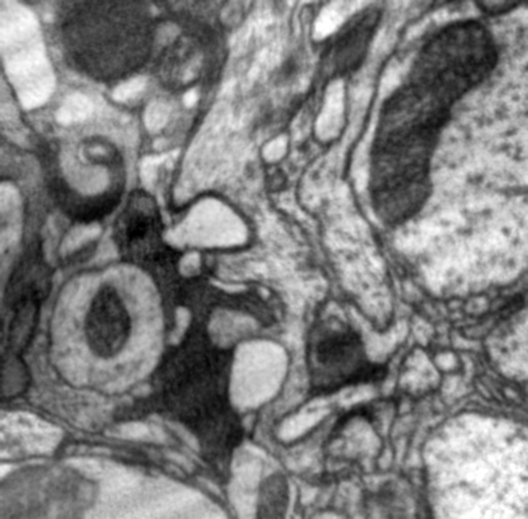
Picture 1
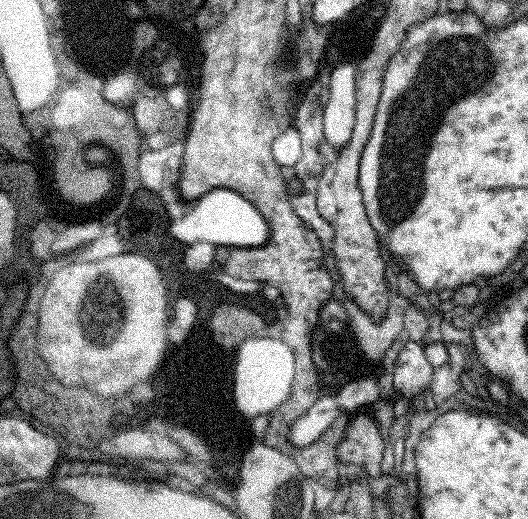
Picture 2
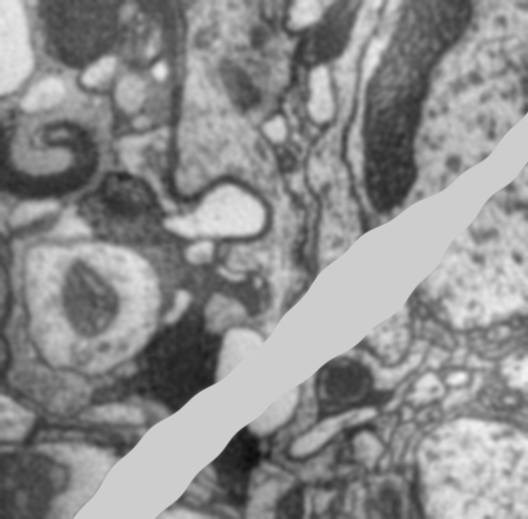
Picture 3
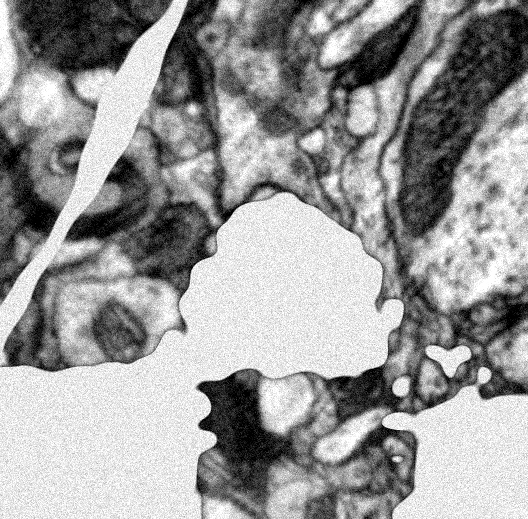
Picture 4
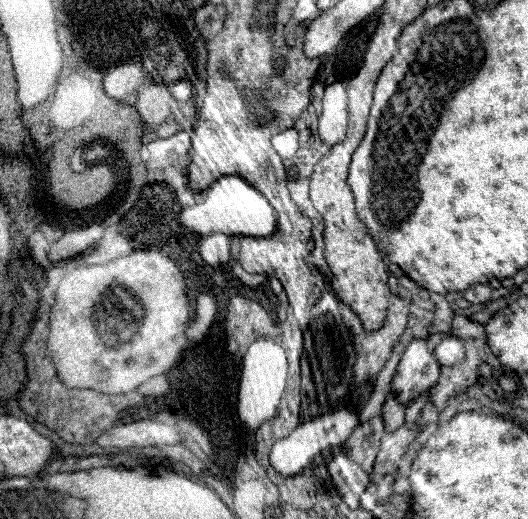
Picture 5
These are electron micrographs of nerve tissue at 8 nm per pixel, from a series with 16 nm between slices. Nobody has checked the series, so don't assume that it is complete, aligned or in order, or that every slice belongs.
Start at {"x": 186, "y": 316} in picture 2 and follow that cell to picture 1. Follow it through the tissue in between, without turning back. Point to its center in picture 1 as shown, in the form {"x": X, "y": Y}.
{"x": 178, "y": 334}

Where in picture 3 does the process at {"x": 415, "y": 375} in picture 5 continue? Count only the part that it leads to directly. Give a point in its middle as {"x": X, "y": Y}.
{"x": 426, "y": 391}

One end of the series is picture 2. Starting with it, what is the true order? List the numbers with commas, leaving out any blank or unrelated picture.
2, 1, 3, 5, 4

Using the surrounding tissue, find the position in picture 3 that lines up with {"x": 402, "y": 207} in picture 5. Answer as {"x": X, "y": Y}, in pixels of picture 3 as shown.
{"x": 396, "y": 186}

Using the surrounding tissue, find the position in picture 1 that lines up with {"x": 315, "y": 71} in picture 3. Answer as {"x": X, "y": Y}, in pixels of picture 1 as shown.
{"x": 331, "y": 82}

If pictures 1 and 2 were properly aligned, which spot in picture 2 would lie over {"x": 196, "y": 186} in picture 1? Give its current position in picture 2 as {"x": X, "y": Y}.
{"x": 206, "y": 180}

